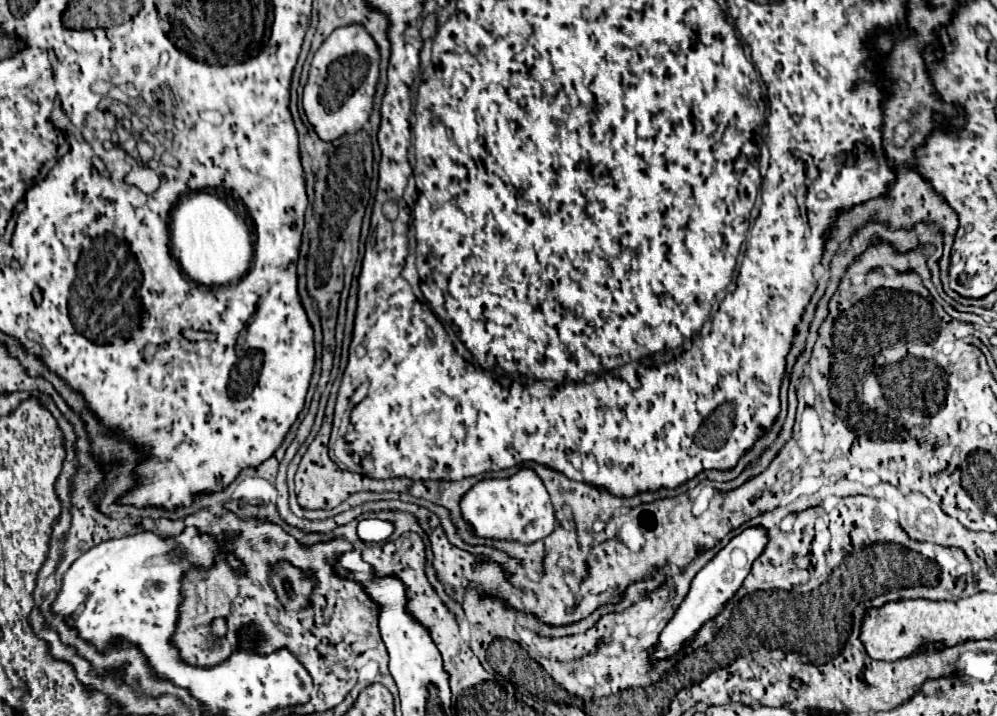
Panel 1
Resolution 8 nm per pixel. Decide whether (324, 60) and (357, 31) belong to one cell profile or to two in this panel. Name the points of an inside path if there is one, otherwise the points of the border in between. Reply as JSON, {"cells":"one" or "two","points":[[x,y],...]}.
{"cells":"one","points":[[342,46]]}

